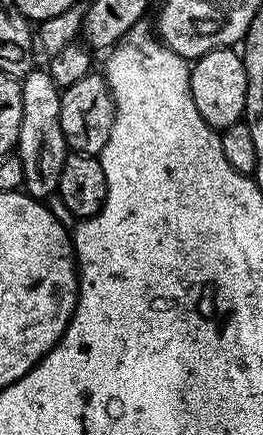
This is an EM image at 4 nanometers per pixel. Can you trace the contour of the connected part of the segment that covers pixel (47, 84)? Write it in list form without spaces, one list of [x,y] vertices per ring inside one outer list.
[[[34,68],[20,82],[22,123],[19,124],[17,155],[23,164],[24,190],[37,200],[46,200],[59,191],[62,166],[69,154],[61,126],[61,91],[49,73]]]

